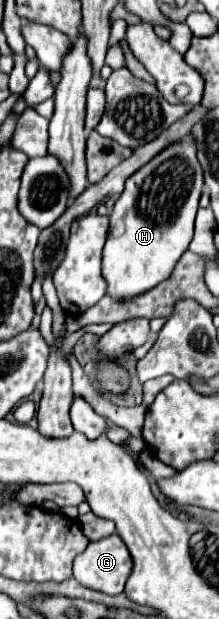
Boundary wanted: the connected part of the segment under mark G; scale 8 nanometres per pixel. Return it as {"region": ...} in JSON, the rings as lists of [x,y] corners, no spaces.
{"region":[[[114,533],[90,541],[86,551],[74,559],[74,579],[88,589],[118,595],[124,591],[130,567],[130,553],[124,541]]]}

